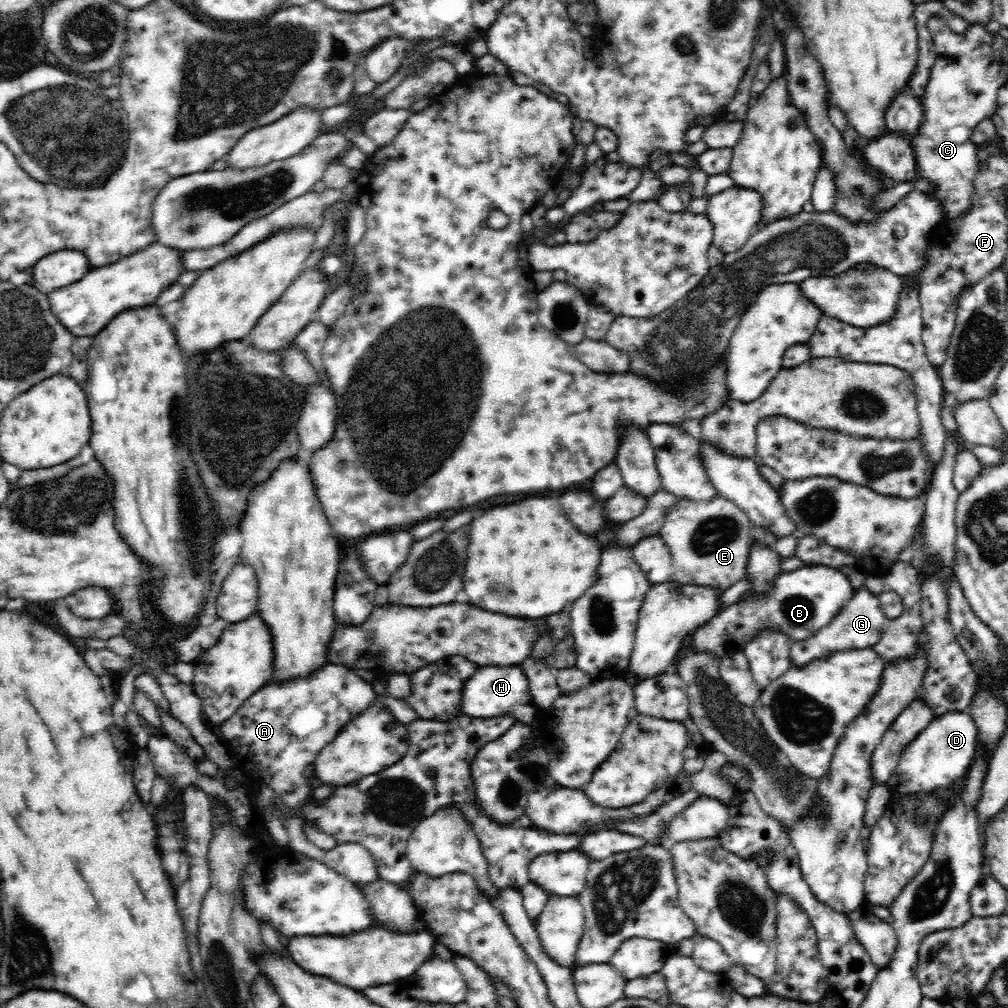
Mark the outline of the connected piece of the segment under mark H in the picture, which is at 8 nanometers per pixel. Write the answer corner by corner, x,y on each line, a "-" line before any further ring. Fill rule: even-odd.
479,665
464,681
462,698
457,706
457,714
470,718
492,718
504,713
516,715
516,720
530,724
539,721
541,709
532,701
532,694
524,671
519,666
499,667
498,665

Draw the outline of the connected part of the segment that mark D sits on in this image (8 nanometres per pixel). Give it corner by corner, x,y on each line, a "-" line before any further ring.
946,712
935,717
926,730
920,732
902,752
888,787
894,794
934,793
957,786
965,776
979,745
978,729
968,712

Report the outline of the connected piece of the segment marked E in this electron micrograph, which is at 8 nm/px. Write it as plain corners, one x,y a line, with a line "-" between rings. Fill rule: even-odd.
724,495
708,500
678,502
666,516
659,534
668,546
675,568
674,581
688,586
713,588
720,596
745,578
752,536
757,526

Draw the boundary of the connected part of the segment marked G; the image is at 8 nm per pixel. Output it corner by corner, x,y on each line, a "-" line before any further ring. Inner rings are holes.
865,586
855,589
851,599
848,600
839,614
830,621
830,624
823,626
807,639
792,642
792,664
803,665
820,658
820,656
826,656
830,652
836,652
836,650
873,647
880,640
889,620
880,606
880,599
876,593

